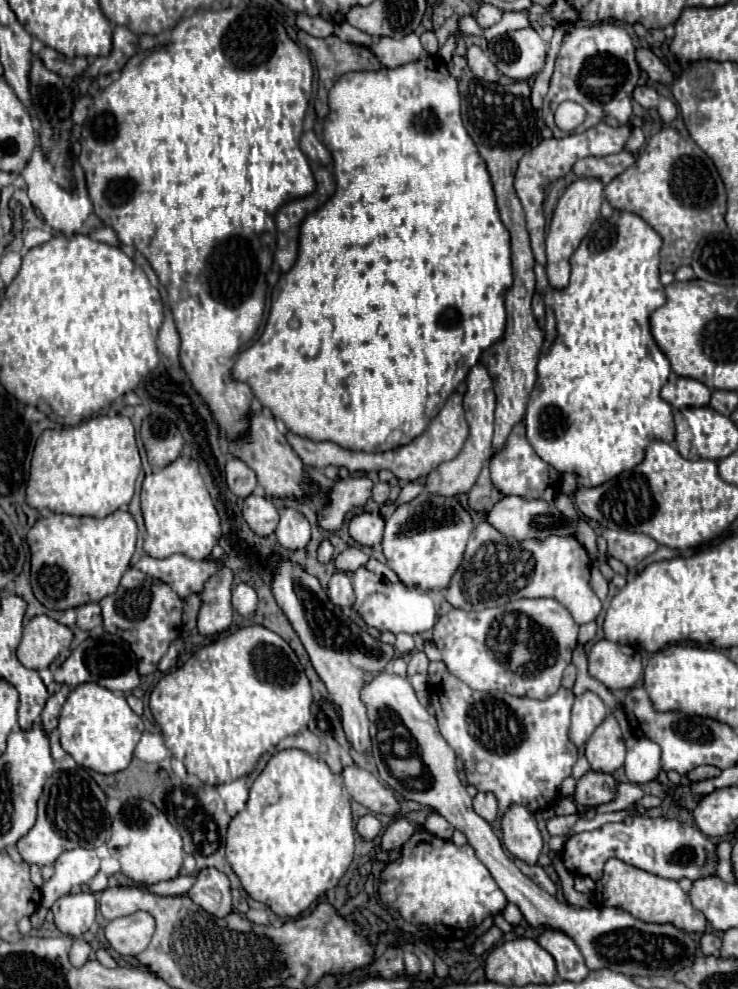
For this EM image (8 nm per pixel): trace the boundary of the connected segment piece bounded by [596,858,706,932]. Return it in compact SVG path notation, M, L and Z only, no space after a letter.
M610 858L604 866L604 876L596 882L596 892L598 892L598 904L600 906L614 906L622 908L628 914L636 916L638 920L644 922L672 922L684 932L704 932L706 930L706 916L692 908L692 902L684 894L678 882L658 878L646 870L640 870L636 866L630 866L618 858Z

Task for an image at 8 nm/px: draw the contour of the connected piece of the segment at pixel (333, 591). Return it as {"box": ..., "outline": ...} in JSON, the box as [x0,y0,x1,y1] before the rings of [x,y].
{"box":[328,572,354,608],"outline":[[[336,572],[328,582],[328,598],[340,608],[350,608],[354,604],[352,578],[346,572]]]}

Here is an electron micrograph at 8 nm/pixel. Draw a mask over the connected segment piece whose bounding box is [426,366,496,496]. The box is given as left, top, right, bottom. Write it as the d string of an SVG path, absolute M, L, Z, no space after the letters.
M474 366L466 378L467 390L464 394L464 410L466 410L466 422L470 428L466 446L460 450L460 454L454 460L448 460L440 464L436 470L432 470L426 478L426 490L436 496L460 496L466 494L474 482L476 476L482 470L482 460L486 462L492 456L492 430L494 430L494 408L496 408L496 396L494 396L493 382L484 366Z

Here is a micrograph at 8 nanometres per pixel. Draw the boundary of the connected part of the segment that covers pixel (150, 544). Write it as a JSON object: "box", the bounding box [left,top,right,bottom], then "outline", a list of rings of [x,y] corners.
{"box":[142,458,222,560],"outline":[[[176,458],[172,464],[166,468],[154,470],[150,476],[144,478],[142,484],[142,514],[146,522],[146,540],[144,540],[144,552],[152,558],[168,558],[172,554],[184,554],[192,560],[204,560],[210,556],[212,548],[218,544],[222,536],[222,526],[220,526],[220,516],[214,508],[214,502],[204,486],[204,480],[198,470],[198,462],[192,458]]]}

